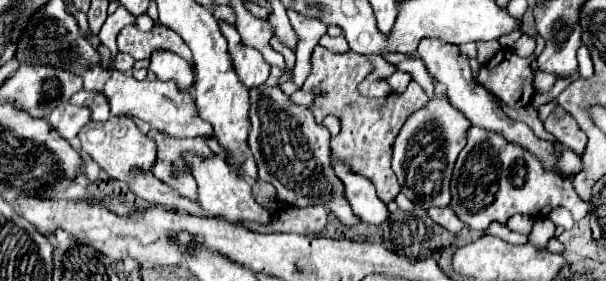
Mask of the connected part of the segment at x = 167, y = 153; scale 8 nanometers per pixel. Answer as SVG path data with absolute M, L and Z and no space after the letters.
M150 131L150 135L158 143L158 161L152 169L152 175L158 177L160 181L164 181L170 187L176 187L182 197L196 201L198 199L196 181L194 181L192 175L188 175L190 171L188 171L186 163L182 161L182 153L194 151L202 157L212 157L214 153L206 145L206 141L200 139L200 137L196 137L196 139L176 139L176 137L168 137L160 131Z

